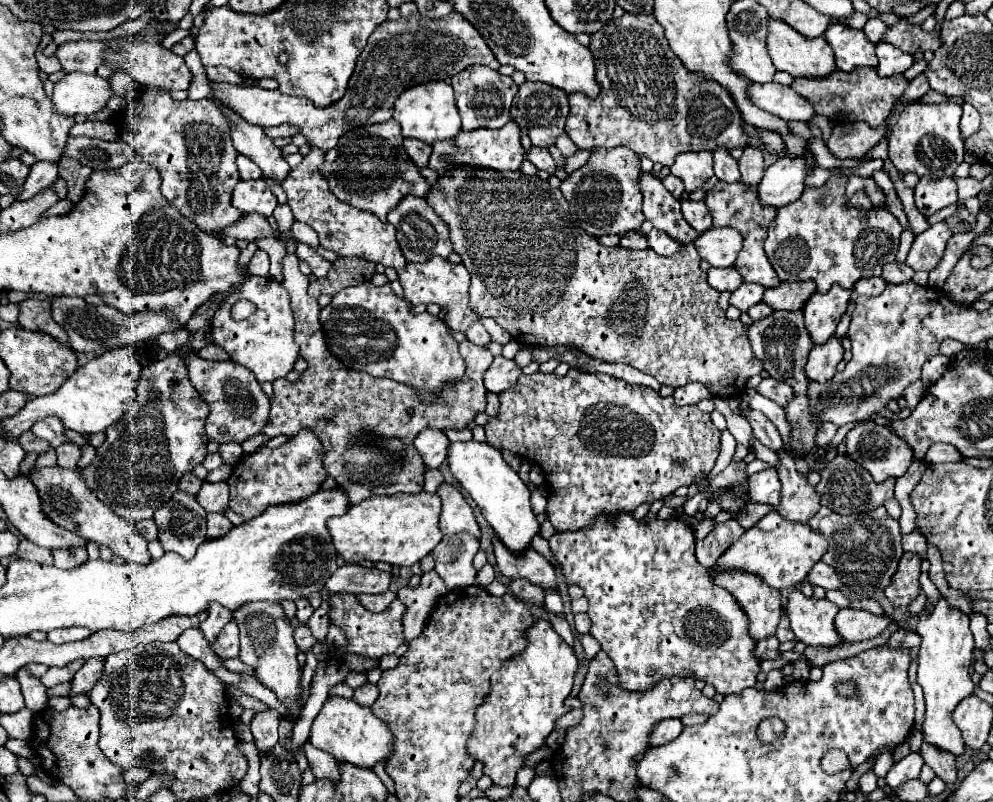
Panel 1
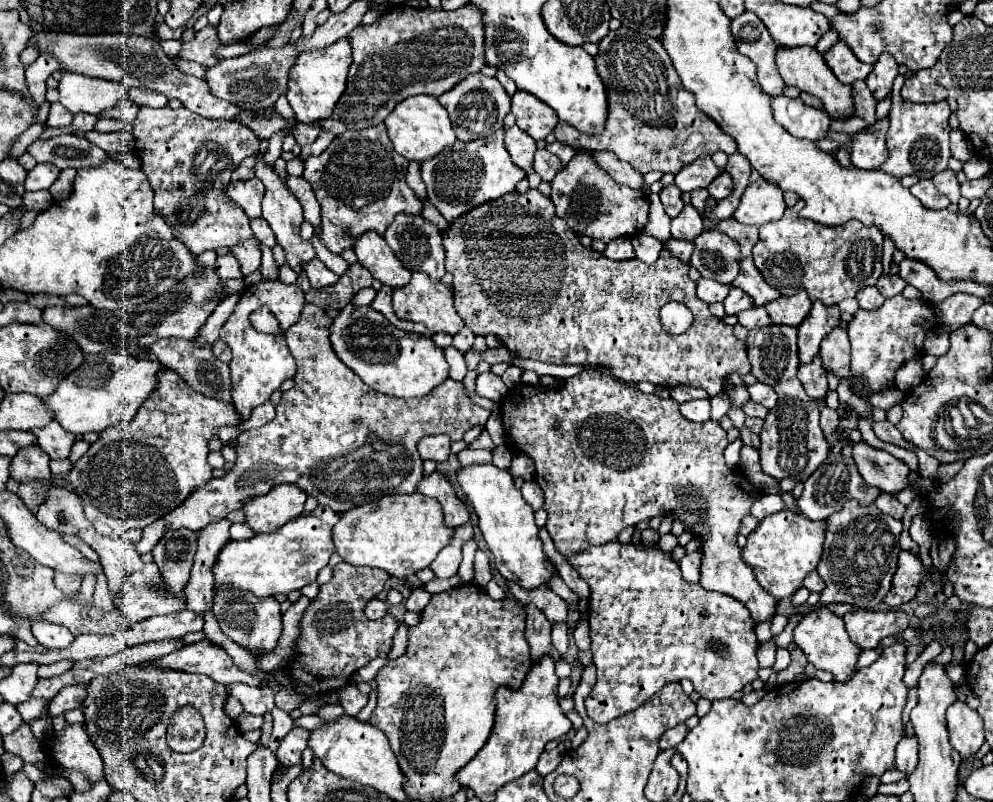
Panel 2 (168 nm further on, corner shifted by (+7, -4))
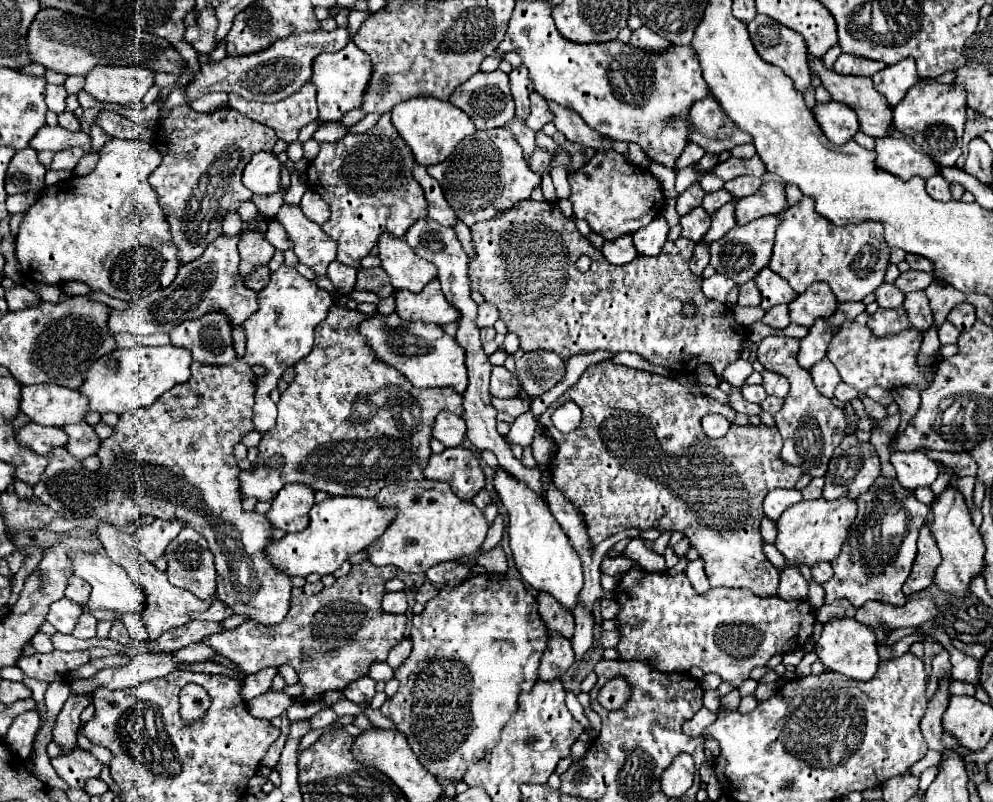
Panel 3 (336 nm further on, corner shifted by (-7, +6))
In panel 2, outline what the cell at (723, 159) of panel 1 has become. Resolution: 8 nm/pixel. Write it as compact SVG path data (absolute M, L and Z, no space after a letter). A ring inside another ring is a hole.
M721 172L707 190L709 190L711 196L715 196L715 200L721 200L721 198L725 198L725 196L731 194L731 190L733 190L733 180L731 180L731 176L729 176L727 172Z

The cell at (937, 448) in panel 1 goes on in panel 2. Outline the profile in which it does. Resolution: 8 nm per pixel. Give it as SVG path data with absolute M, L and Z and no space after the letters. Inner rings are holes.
M889 420L875 422L875 424L873 424L873 430L875 430L877 438L879 438L879 440L883 440L883 442L891 442L891 444L903 446L903 448L905 448L905 450L909 450L909 452L917 452L917 450L919 450L917 446L913 446L913 444L905 442L905 438L901 436L901 432L899 432L899 430L889 422Z

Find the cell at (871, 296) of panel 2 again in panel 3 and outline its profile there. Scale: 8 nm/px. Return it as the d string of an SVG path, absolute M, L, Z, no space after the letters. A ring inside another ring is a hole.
M881 284L877 290L875 290L875 296L877 296L877 304L881 308L899 308L903 304L903 292L897 290L895 284Z

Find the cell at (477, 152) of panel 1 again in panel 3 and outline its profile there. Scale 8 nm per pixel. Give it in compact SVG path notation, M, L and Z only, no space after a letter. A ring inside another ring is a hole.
M505 128L477 130L473 136L465 138L445 162L429 166L427 172L441 184L447 202L467 226L495 218L499 212L527 200L531 192L541 186L541 176L529 170L521 146Z

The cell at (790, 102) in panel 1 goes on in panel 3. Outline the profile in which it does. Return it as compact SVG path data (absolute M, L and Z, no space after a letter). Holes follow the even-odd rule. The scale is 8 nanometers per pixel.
M841 102L817 104L813 108L813 114L825 136L833 144L847 144L847 140L853 140L853 136L859 132L859 120L855 116L855 110L847 108Z

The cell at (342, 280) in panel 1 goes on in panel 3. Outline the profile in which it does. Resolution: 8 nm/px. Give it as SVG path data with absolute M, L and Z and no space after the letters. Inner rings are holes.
M361 268L357 274L357 290L375 292L379 298L387 298L395 292L383 268Z

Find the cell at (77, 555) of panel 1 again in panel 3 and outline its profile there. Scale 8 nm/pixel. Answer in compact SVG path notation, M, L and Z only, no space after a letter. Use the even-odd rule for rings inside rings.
M71 576L71 578L69 578L69 586L67 586L67 590L65 590L65 596L67 596L67 598L71 598L73 602L85 606L87 600L89 600L89 592L91 592L91 586L89 586L85 580L81 580L81 578L77 578L77 576Z

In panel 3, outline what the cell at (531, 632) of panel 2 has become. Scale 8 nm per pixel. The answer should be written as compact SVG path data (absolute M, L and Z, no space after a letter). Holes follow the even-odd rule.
M551 634L547 650L543 652L543 660L539 664L539 680L549 682L561 678L569 666L575 662L575 654L571 650L571 642L563 636Z

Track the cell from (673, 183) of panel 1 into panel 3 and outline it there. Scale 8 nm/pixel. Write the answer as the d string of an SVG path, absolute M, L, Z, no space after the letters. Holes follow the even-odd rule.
M693 184L689 190L685 190L683 194L679 194L677 196L677 212L679 212L679 216L685 216L693 208L701 206L703 196L705 196L705 192L703 192L703 188L699 184Z

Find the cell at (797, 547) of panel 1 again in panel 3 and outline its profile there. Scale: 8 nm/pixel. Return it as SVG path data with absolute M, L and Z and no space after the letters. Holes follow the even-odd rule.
M849 498L829 500L801 500L787 508L777 522L777 550L787 558L787 566L813 566L817 562L831 562L841 552L841 546L847 540L849 528L857 516L857 504Z

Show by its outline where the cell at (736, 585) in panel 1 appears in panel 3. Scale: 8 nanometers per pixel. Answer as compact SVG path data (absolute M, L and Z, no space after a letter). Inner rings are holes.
M607 360L589 366L579 382L565 390L565 394L559 396L547 412L543 412L539 422L557 444L557 454L549 464L553 482L567 500L581 510L591 544L599 544L627 528L681 532L705 562L705 574L711 586L747 588L757 596L775 596L779 572L767 560L763 538L759 536L763 498L775 488L795 488L795 482L803 472L801 468L781 460L783 440L775 426L737 426L733 424L733 416L735 412L731 406L711 396L695 396L675 378L657 376ZM565 402L575 402L583 410L581 426L569 434L559 432L551 422L551 414ZM707 414L723 414L731 422L725 438L713 440L703 432L701 420Z

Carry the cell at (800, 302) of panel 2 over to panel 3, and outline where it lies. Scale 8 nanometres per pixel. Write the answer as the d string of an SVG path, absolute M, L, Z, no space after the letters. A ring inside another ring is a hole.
M815 282L807 288L807 292L799 294L797 300L789 304L791 320L799 326L811 328L817 318L829 318L837 310L837 300L831 288L823 282Z

